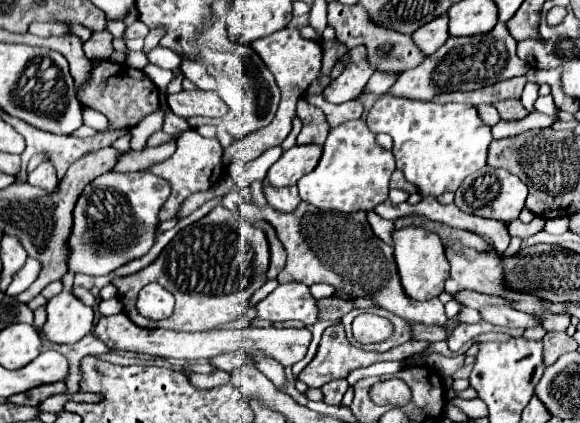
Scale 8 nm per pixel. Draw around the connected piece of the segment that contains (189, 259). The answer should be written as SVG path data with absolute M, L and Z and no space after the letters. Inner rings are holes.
M215 206L197 224L183 228L167 244L155 262L143 270L113 278L117 296L123 302L125 314L143 328L171 328L179 332L205 332L215 330L219 324L237 320L245 314L251 294L267 282L269 268L269 244L265 232L241 220L235 212ZM157 282L175 296L175 310L165 320L147 320L139 316L135 302L145 284Z

